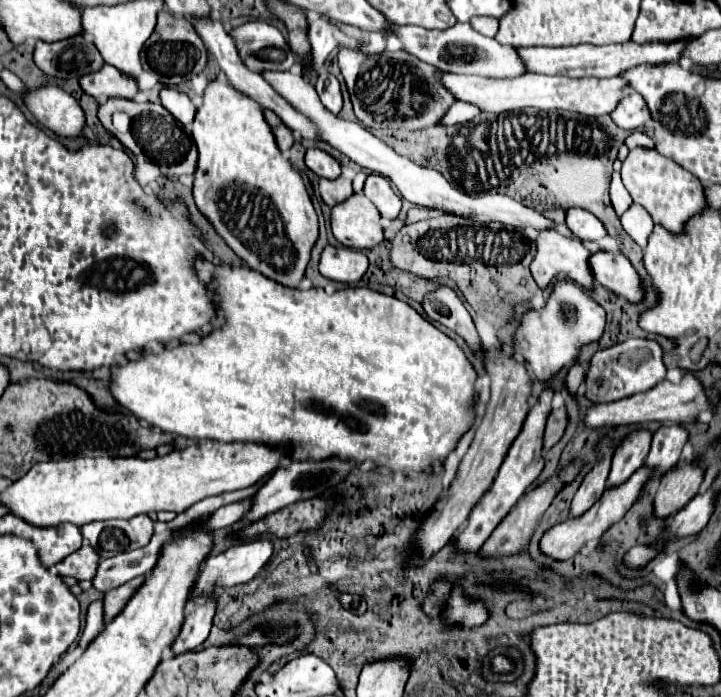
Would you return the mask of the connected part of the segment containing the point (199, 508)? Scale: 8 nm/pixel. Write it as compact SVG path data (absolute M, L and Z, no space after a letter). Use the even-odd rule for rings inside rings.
M264 480L248 487L246 489L223 493L218 496L205 498L198 503L195 503L186 511L178 514L175 519L167 522L167 527L170 530L182 528L188 523L202 517L202 515L212 515L220 507L239 501L244 497L249 497L255 494L255 492L264 484Z

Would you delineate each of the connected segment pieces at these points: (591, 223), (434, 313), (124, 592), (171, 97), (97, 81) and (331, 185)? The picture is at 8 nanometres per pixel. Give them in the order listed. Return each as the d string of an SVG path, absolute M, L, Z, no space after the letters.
M580 207L566 209L566 227L580 241L598 241L606 237L604 225L590 211L584 211Z
M442 285L436 293L426 297L422 307L430 319L456 331L466 341L466 345L472 349L472 353L482 361L482 353L484 353L482 341L476 333L476 327L474 327L468 311L466 311L466 307L462 305L462 301L454 289Z
M134 577L128 583L124 583L116 589L110 589L104 595L104 623L110 623L110 619L120 613L120 609L132 597L132 591L136 591L136 587L140 587L140 583L144 583L144 577Z
M164 87L160 91L160 101L162 101L162 107L166 107L182 125L188 125L194 121L196 107L192 105L192 101L186 93L180 93L178 89Z
M104 65L104 67L100 67L100 71L94 71L94 73L80 77L80 87L84 93L92 95L100 103L110 99L110 97L134 99L136 91L138 91L136 81L130 77L124 77L112 65Z
M338 177L334 181L320 179L320 197L328 207L334 207L336 203L348 199L352 195L352 183L344 177Z

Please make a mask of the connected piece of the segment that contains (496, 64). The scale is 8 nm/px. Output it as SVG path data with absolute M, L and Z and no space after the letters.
M456 23L444 31L432 31L432 29L406 25L406 27L396 27L394 35L400 39L402 47L410 55L418 57L424 63L438 67L440 71L462 73L462 75L480 75L480 77L490 77L490 79L512 79L516 75L528 73L526 63L520 59L516 47L506 47L506 45L500 45L496 39L480 35L478 31L474 31L470 27L470 23Z

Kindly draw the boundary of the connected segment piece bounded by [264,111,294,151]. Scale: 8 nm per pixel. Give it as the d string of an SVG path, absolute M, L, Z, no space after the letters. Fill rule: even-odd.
M266 111L264 117L268 119L268 125L272 127L272 133L274 133L274 139L276 139L276 143L278 143L278 147L280 147L282 151L288 151L288 149L292 147L292 143L294 143L294 137L292 137L292 133L288 131L288 127L284 127L284 123L280 123L280 119L278 119L272 111Z

